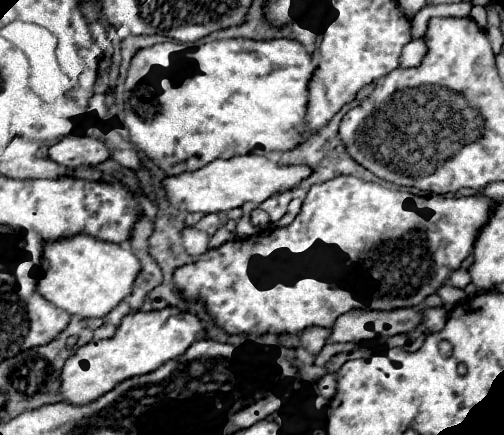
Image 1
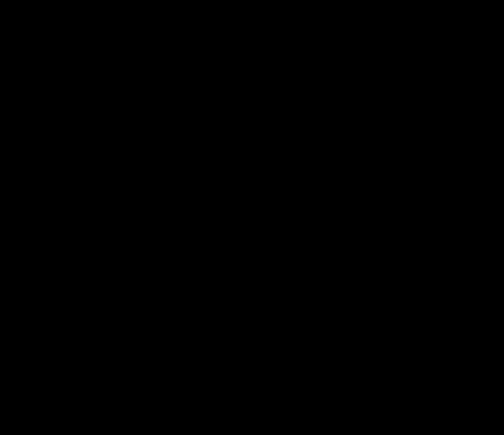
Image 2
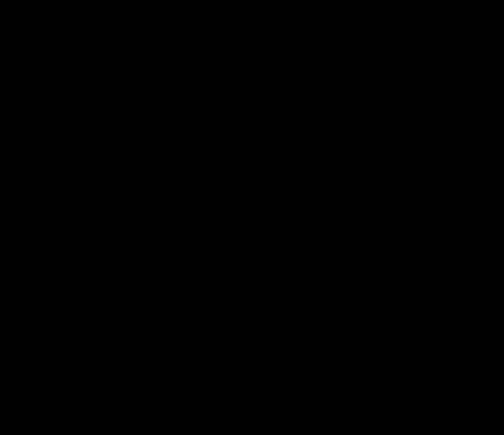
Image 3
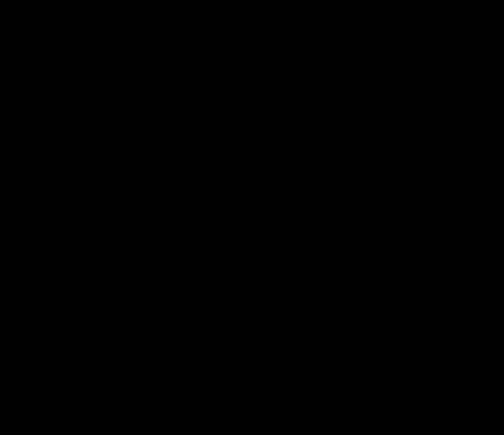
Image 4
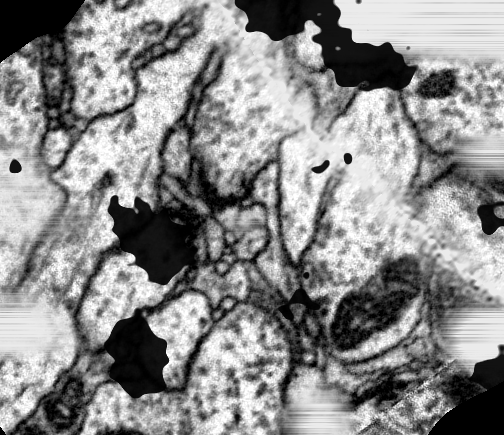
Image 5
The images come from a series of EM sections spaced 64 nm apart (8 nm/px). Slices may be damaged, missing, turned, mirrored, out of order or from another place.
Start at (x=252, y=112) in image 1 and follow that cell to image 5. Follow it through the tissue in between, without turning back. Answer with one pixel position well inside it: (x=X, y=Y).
(x=363, y=280)

